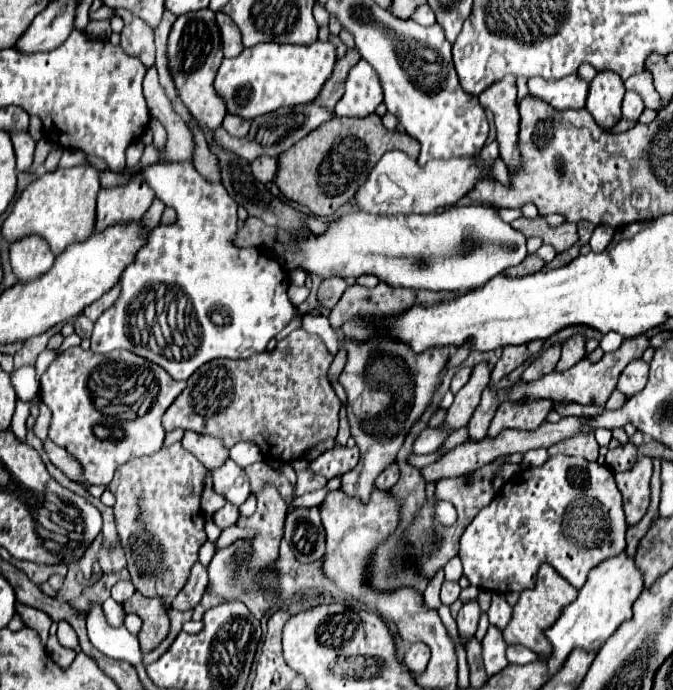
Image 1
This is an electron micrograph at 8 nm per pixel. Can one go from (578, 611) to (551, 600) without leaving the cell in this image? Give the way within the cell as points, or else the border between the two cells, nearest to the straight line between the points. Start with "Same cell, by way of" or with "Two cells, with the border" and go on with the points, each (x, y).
Two cells, with the border (545, 661), (553, 655), (551, 641), (547, 638), (545, 632), (557, 622), (563, 610), (578, 598), (579, 591)

